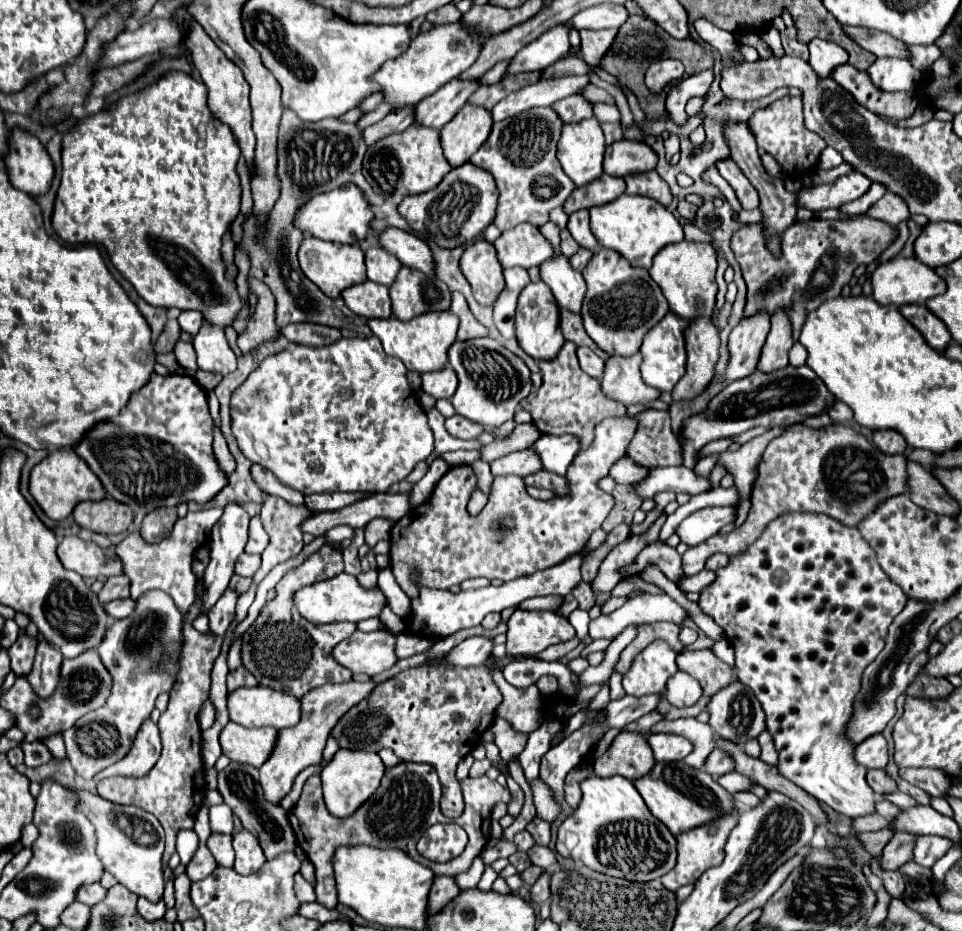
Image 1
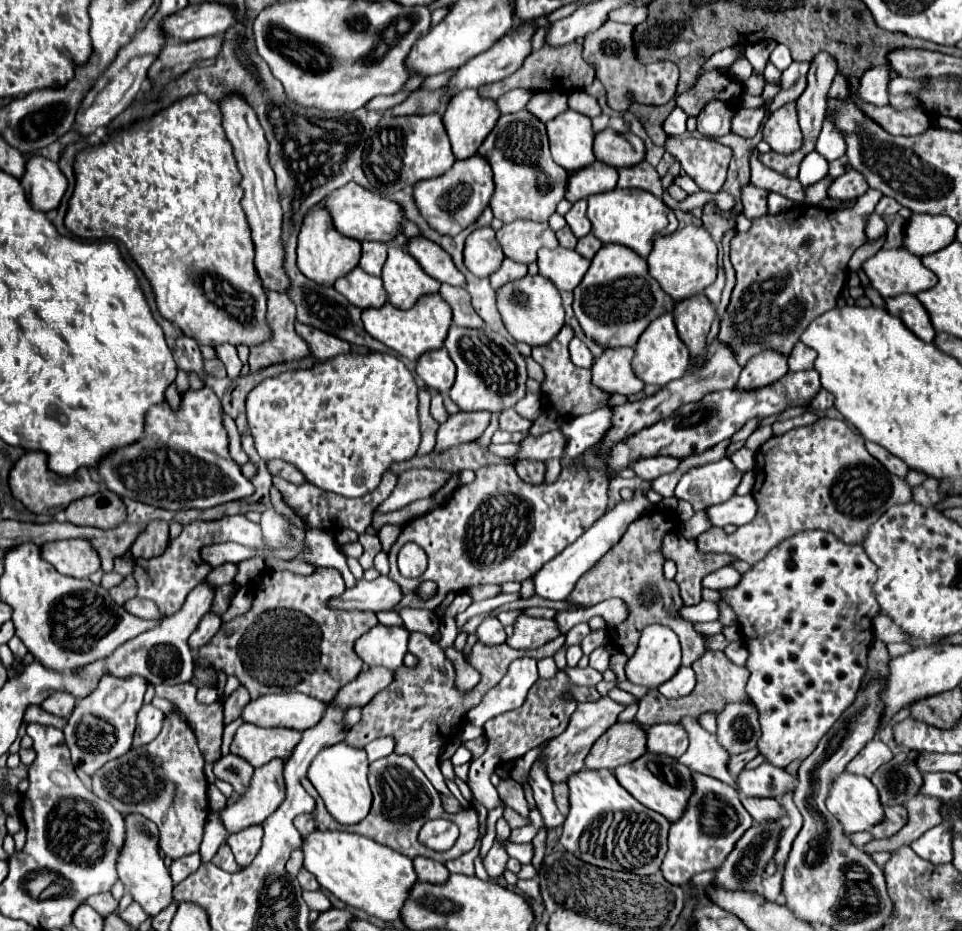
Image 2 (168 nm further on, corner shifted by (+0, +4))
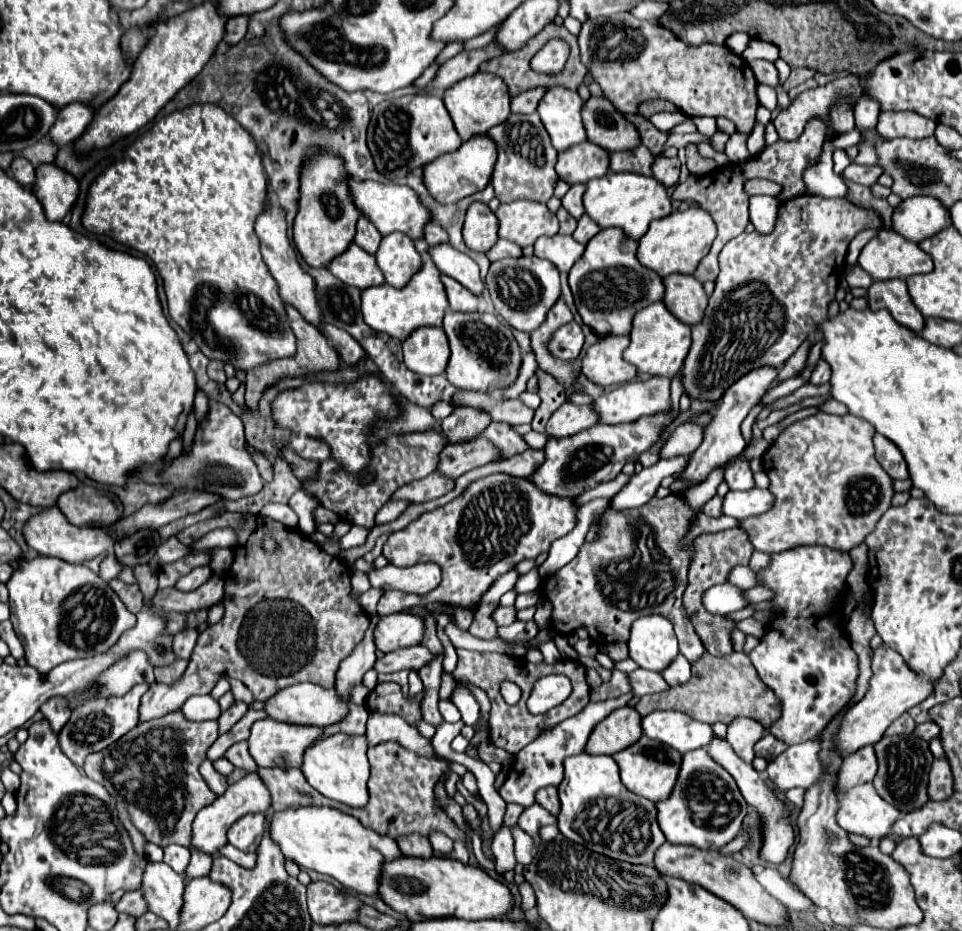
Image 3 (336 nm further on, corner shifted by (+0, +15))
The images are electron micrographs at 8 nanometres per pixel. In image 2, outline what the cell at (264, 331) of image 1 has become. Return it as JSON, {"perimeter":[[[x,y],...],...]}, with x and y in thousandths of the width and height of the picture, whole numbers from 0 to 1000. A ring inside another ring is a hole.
{"perimeter":[[[275,311],[278,316],[278,348],[282,348],[282,363],[259,374],[261,400],[292,387],[311,387],[321,380],[317,365],[305,352],[307,327],[292,314]]]}

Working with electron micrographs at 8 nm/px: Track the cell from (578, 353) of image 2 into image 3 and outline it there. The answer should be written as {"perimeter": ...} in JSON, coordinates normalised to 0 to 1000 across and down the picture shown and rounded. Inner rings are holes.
{"perimeter":[[[594,345],[589,349],[583,349],[573,360],[573,368],[569,373],[571,373],[571,379],[579,386],[585,386],[585,388],[598,386],[606,373],[606,356],[602,347]]]}

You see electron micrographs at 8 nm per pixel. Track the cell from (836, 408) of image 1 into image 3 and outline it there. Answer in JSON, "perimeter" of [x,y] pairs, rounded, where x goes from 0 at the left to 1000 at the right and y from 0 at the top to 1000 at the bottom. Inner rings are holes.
{"perimeter":[[[851,386],[849,392],[847,392],[847,396],[845,396],[845,401],[843,401],[843,411],[845,411],[845,414],[860,411],[862,405],[864,405],[864,394],[860,392],[860,388]]]}

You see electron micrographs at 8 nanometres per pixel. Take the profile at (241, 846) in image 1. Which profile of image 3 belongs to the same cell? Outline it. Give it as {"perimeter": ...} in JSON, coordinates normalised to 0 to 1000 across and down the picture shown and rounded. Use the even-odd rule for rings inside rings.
{"perimeter":[[[259,873],[246,880],[236,895],[236,901],[240,908],[248,910],[251,914],[267,914],[269,903],[273,899],[273,873]]]}

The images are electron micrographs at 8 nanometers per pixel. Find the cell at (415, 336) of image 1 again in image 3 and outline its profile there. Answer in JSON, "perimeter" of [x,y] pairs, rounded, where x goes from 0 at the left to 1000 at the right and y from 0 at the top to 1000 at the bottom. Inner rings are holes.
{"perimeter":[[[440,276],[440,287],[419,310],[411,310],[402,304],[392,306],[392,308],[381,308],[375,315],[375,336],[379,347],[396,358],[402,358],[413,364],[425,362],[433,351],[448,349],[456,351],[460,347],[460,338],[465,332],[465,317],[460,315],[460,306],[456,306],[456,291],[452,282],[446,276]]]}

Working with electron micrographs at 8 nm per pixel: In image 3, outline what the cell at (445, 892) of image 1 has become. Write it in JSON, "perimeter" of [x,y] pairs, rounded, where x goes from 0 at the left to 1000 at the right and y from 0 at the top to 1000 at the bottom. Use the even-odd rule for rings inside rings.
{"perimeter":[[[427,895],[423,899],[411,899],[411,903],[419,918],[425,918],[425,921],[448,921],[450,918],[446,901],[436,895]]]}

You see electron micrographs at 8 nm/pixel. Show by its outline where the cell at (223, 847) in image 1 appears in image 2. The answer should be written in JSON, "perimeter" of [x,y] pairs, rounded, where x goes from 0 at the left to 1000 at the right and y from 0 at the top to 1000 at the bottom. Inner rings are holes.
{"perimeter":[[[230,907],[230,909],[228,909],[228,913],[226,913],[226,917],[221,919],[219,926],[223,926],[228,932],[232,932],[232,934],[236,934],[236,937],[246,937],[246,934],[251,934],[251,932],[246,930],[244,922],[242,922],[240,911],[238,911],[236,907]]]}

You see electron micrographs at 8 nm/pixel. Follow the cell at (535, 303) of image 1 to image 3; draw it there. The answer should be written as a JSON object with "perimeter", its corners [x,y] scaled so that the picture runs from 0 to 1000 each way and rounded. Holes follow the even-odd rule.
{"perimeter":[[[540,276],[540,278],[523,278],[515,280],[508,287],[508,293],[504,298],[508,317],[512,321],[515,334],[535,353],[552,358],[556,356],[564,345],[569,334],[575,330],[575,325],[583,317],[581,306],[581,291],[573,280],[560,278],[560,276]]]}

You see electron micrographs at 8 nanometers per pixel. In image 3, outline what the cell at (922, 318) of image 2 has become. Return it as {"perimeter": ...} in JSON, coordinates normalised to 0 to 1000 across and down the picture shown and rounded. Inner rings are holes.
{"perimeter":[[[939,300],[905,304],[905,308],[901,310],[901,319],[903,319],[905,334],[922,332],[935,349],[947,353],[949,358],[955,358],[959,353],[962,340],[949,328],[945,313],[943,313],[943,304]]]}

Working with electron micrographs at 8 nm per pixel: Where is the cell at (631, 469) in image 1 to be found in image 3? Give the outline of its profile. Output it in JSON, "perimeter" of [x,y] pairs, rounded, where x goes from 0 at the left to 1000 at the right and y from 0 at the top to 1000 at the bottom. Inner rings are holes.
{"perimeter":[[[716,452],[716,454],[706,456],[695,469],[695,474],[691,476],[687,491],[700,491],[700,489],[722,484],[731,474],[731,463],[733,459],[727,459],[727,454]]]}

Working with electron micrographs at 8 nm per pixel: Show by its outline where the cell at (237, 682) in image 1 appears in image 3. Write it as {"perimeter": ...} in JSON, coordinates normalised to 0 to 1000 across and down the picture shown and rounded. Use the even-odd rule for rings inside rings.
{"perimeter":[[[244,753],[244,757],[240,762],[232,764],[230,770],[228,770],[228,789],[236,787],[255,766],[257,766],[257,757],[251,755],[251,753]]]}

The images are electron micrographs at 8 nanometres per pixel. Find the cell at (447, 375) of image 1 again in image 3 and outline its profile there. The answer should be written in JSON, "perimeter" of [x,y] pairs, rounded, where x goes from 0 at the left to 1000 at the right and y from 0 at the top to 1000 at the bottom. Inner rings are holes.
{"perimeter":[[[436,351],[419,364],[419,390],[436,403],[458,403],[467,390],[467,366],[460,351]]]}

